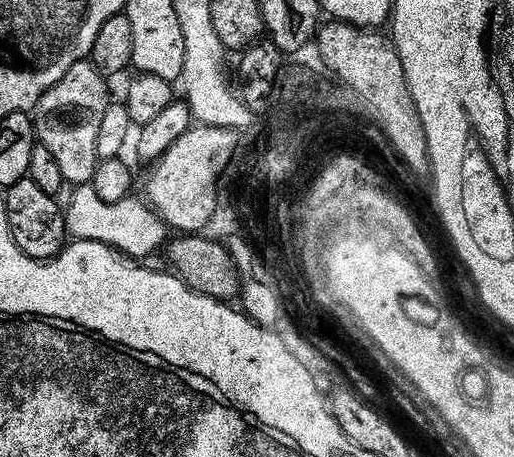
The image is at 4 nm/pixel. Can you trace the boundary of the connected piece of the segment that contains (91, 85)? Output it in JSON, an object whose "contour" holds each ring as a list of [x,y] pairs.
{"contour":[[[84,60],[73,64],[73,68],[48,88],[35,105],[33,121],[38,145],[49,148],[68,187],[90,183],[101,161],[97,156],[97,128],[105,117],[109,101],[107,82],[91,61]]]}

